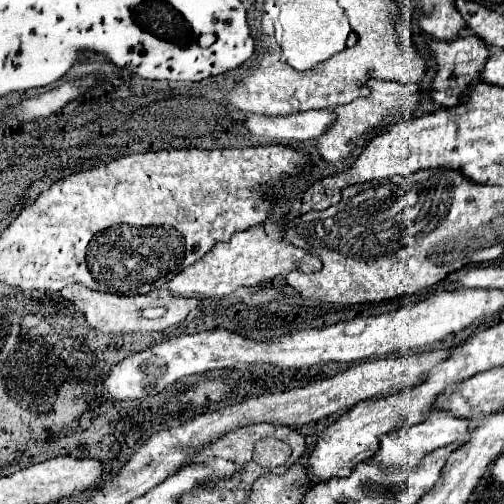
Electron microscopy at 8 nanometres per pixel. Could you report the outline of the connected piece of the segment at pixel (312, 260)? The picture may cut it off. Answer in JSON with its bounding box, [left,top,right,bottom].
[169,226,321,296]

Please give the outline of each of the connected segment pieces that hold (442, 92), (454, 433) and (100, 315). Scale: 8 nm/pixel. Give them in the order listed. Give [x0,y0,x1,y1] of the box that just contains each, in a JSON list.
[[429,36,489,106],[371,410,471,468],[61,286,199,334]]

